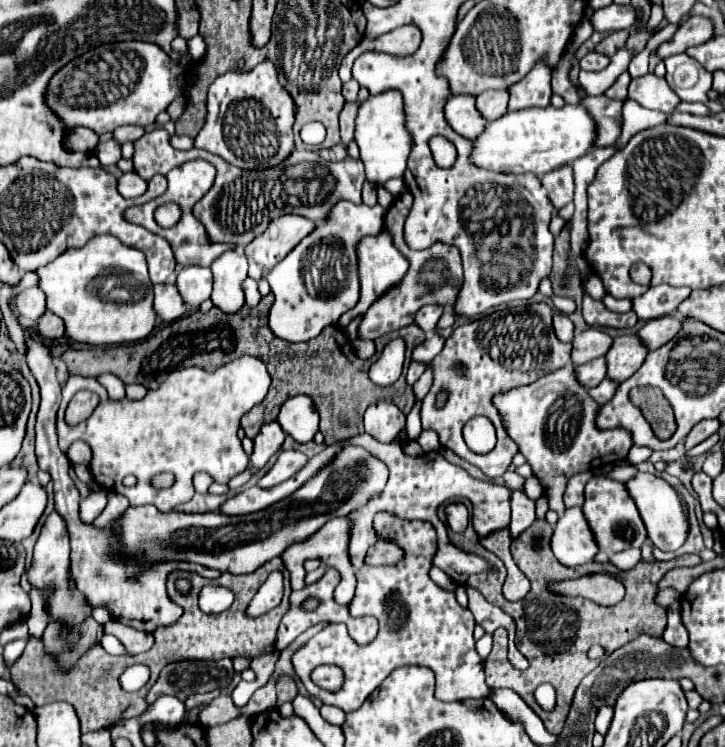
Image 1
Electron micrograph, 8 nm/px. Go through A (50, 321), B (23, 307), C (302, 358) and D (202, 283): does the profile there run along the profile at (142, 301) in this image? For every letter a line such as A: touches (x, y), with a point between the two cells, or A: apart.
A: touches (60, 318)
B: touches (45, 296)
C: touches (126, 343)
D: apart

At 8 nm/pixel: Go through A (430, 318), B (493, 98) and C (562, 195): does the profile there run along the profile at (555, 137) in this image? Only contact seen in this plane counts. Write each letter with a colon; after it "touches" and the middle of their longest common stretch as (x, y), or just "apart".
A: apart
B: touches (498, 117)
C: touches (555, 168)

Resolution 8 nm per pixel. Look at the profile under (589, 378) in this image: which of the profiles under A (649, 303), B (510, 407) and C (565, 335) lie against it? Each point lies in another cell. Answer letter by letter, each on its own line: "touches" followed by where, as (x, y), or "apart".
A: apart
B: touches (579, 380)
C: apart

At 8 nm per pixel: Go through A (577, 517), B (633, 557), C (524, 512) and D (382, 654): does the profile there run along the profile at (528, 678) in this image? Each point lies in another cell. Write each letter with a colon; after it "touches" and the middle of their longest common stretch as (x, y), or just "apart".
A: touches (566, 565)
B: touches (623, 570)
C: touches (519, 534)
D: touches (485, 676)

